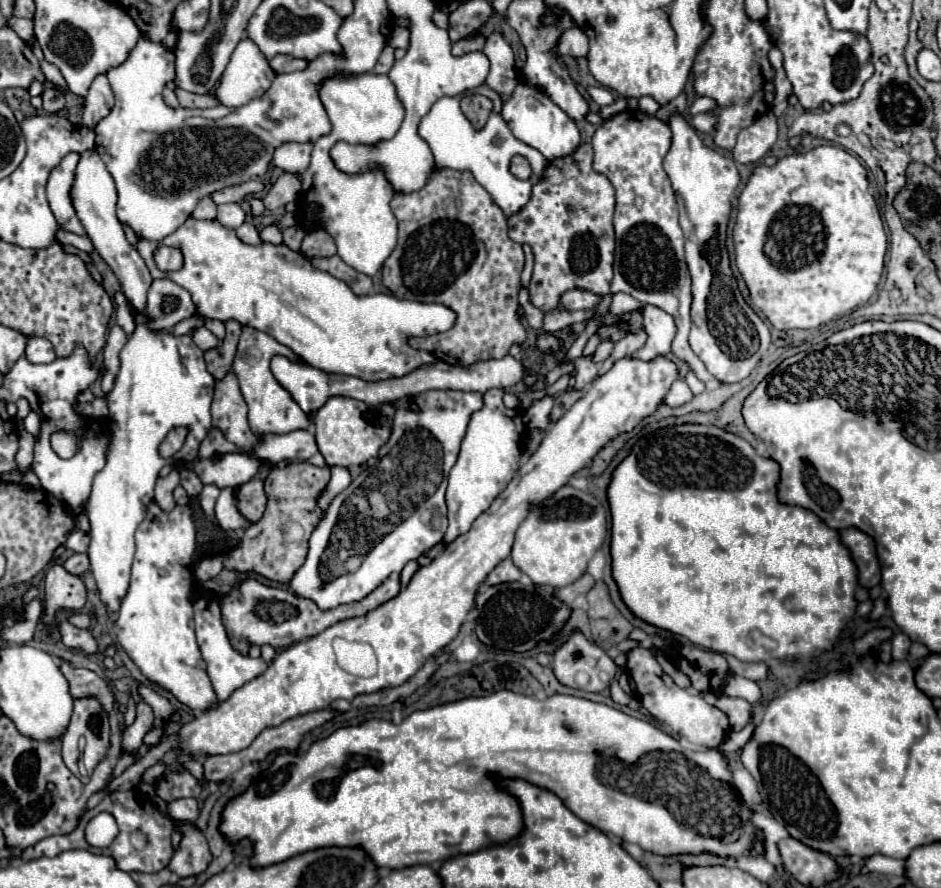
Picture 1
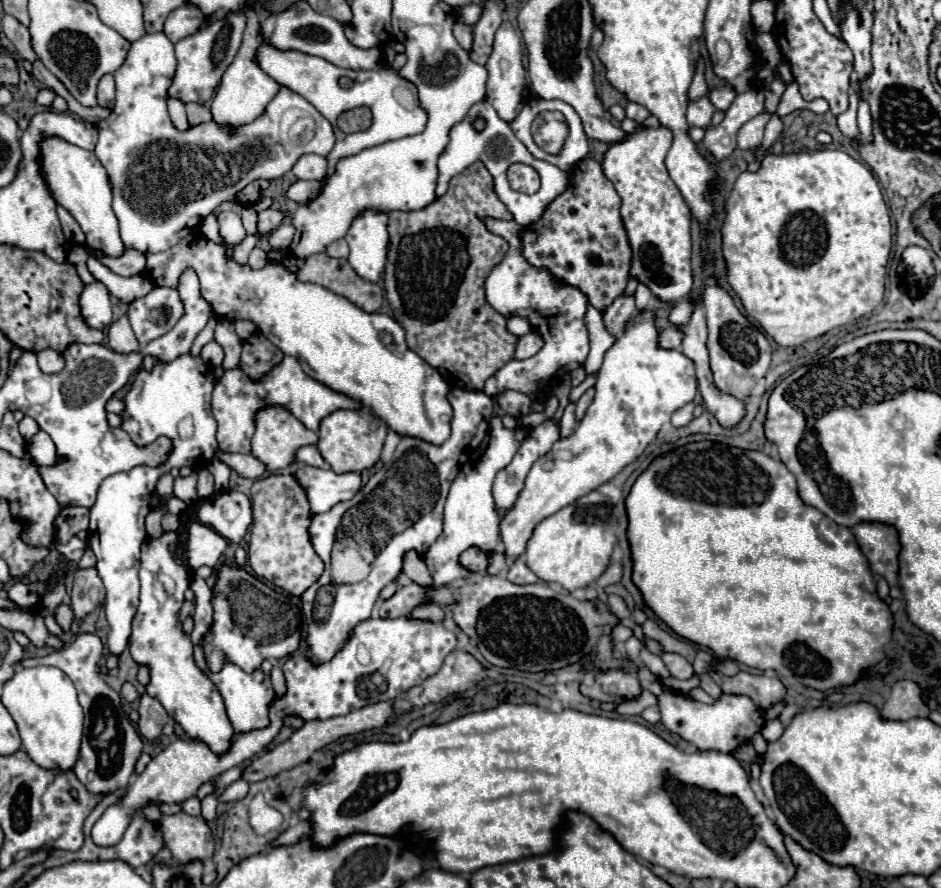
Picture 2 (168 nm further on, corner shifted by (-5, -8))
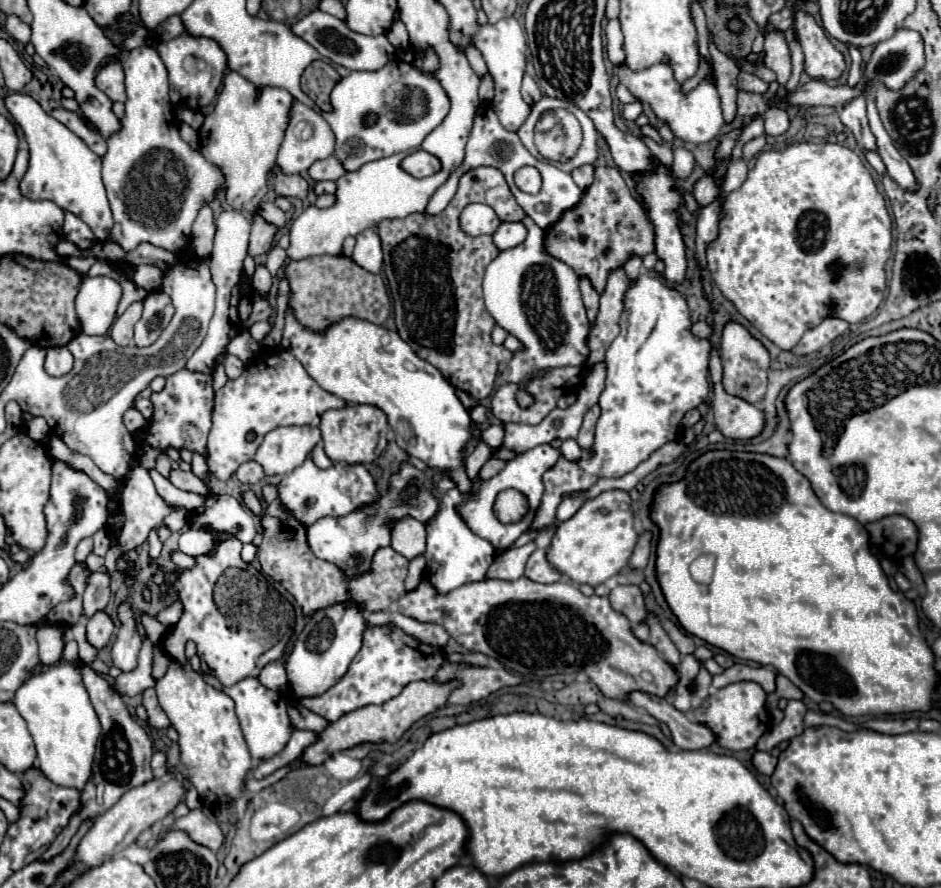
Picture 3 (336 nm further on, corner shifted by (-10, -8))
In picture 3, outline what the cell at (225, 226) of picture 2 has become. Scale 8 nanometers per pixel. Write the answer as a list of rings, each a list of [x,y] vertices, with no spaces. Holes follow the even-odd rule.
[[[223,210],[217,218],[217,234],[215,234],[215,244],[213,244],[213,252],[209,256],[209,268],[211,268],[211,276],[213,276],[213,284],[217,286],[217,304],[215,304],[215,314],[211,318],[207,336],[203,340],[203,344],[197,348],[197,352],[189,358],[187,368],[189,370],[197,370],[203,374],[211,374],[215,364],[217,364],[217,356],[225,352],[225,346],[231,338],[237,336],[237,332],[241,330],[241,320],[237,314],[237,304],[241,300],[241,292],[239,292],[239,282],[241,282],[241,272],[243,272],[243,260],[247,256],[247,248],[249,248],[249,220],[237,212],[237,210]]]

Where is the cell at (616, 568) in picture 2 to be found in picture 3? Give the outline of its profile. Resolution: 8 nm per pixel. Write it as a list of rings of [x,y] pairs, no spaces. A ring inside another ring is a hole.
[[[641,534],[639,540],[637,540],[637,546],[629,558],[629,568],[633,570],[639,570],[639,568],[645,568],[647,560],[649,560],[649,550],[651,550],[651,534]]]

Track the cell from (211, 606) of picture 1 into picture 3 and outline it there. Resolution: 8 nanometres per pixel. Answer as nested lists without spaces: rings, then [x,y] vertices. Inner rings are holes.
[[[203,674],[203,680],[209,682],[213,688],[217,688],[217,690],[221,690],[227,696],[233,698],[235,712],[237,712],[237,718],[239,718],[245,742],[247,742],[253,758],[267,760],[273,754],[283,750],[283,746],[287,744],[287,740],[291,738],[291,732],[293,732],[293,728],[289,724],[289,716],[287,716],[287,706],[285,706],[285,696],[283,694],[279,694],[275,690],[269,690],[257,678],[243,678],[241,682],[237,682],[233,686],[223,686],[211,674]]]

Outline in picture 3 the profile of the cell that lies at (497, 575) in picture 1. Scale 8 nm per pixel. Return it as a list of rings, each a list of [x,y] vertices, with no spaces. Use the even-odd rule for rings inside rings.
[[[537,548],[529,560],[527,560],[527,566],[525,566],[525,576],[531,578],[533,582],[543,582],[543,584],[551,584],[551,582],[557,582],[561,578],[561,574],[557,574],[547,558],[545,558],[545,548]]]

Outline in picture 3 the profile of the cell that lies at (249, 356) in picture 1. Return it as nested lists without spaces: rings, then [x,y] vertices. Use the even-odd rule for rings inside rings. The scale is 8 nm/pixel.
[[[281,426],[263,438],[255,460],[269,476],[289,474],[305,462],[319,440],[321,430],[317,426]]]

